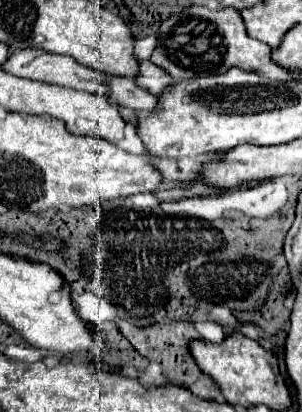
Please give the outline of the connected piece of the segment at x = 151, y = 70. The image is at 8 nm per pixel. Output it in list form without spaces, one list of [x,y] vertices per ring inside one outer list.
[[[139,61],[139,79],[135,79],[135,83],[155,95],[161,95],[175,81],[167,71],[161,71],[161,67],[157,67],[155,63]]]

